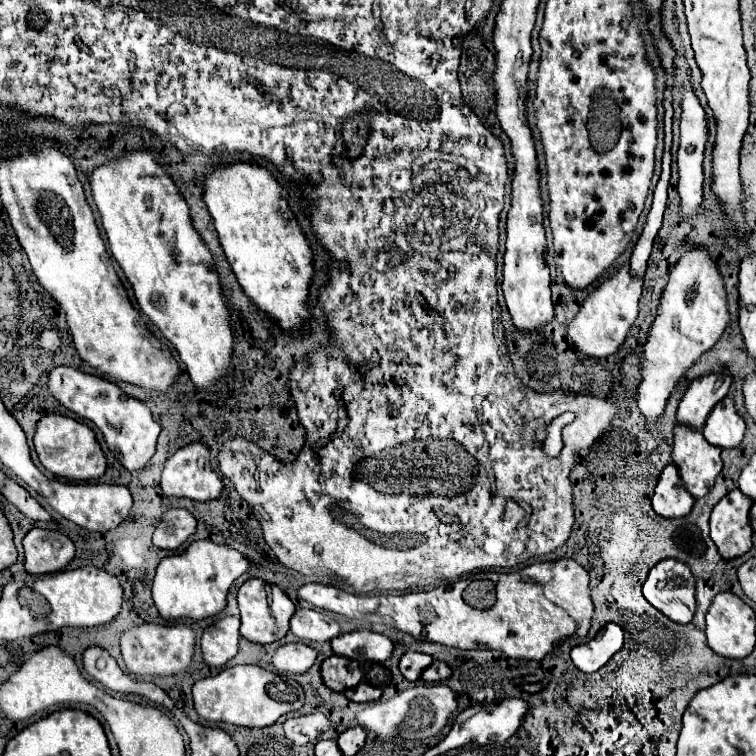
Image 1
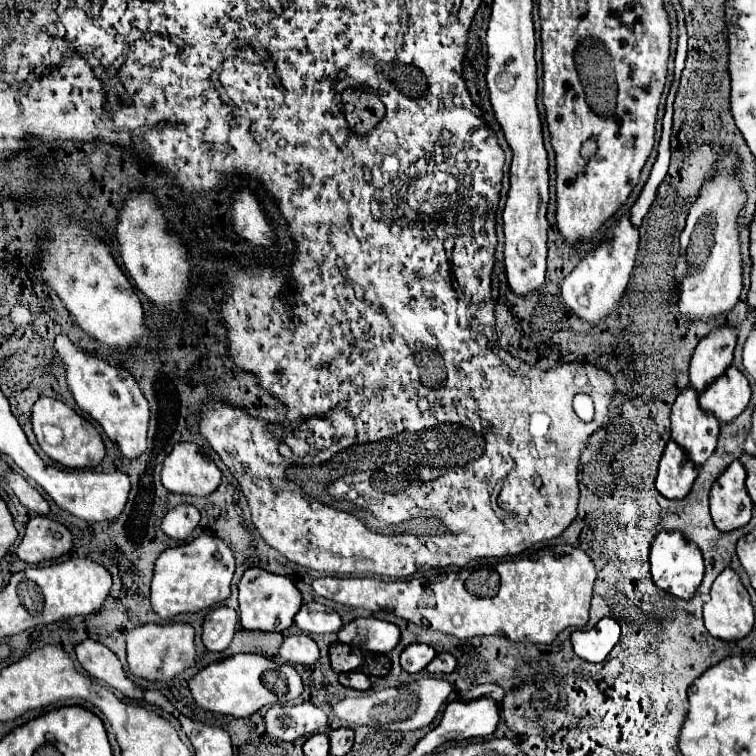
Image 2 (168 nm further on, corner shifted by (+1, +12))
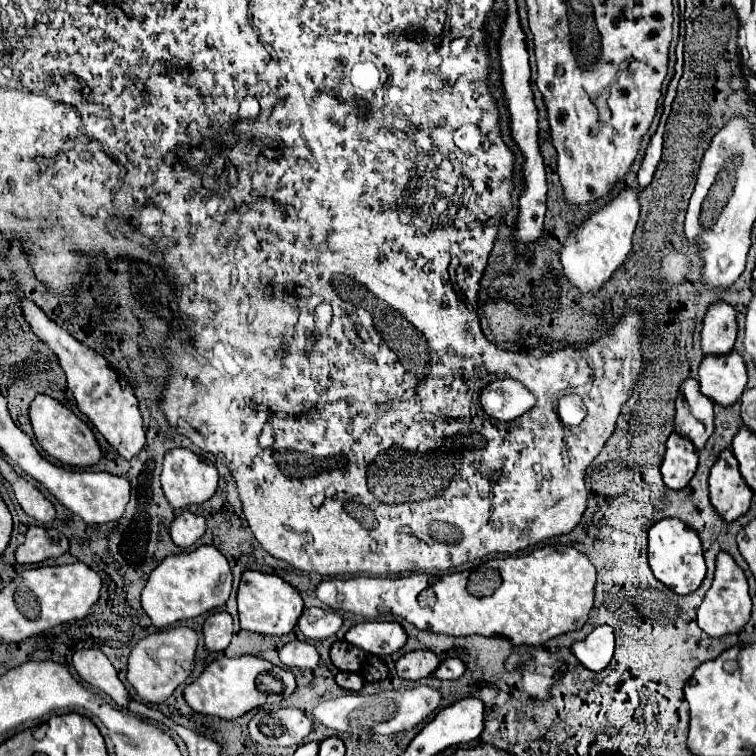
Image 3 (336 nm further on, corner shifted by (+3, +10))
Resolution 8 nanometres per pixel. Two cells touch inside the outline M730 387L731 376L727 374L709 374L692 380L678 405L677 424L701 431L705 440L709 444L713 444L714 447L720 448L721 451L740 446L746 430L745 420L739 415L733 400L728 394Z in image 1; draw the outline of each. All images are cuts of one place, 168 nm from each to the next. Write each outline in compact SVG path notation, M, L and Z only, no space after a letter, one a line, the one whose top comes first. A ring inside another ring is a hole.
M715 373L692 380L676 412L677 424L701 431L708 415L725 398L731 387L731 376Z
M728 394L708 415L701 432L709 444L724 451L740 446L745 430L745 420Z

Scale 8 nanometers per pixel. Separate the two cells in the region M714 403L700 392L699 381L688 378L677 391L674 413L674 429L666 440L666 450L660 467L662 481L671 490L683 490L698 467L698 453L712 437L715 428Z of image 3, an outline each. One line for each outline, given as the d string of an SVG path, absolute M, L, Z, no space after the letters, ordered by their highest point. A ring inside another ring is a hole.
M688 378L677 391L674 432L687 438L700 452L715 428L714 403L700 392L699 381Z
M672 431L666 440L666 450L660 467L662 481L671 490L683 490L698 467L698 451L689 439Z

